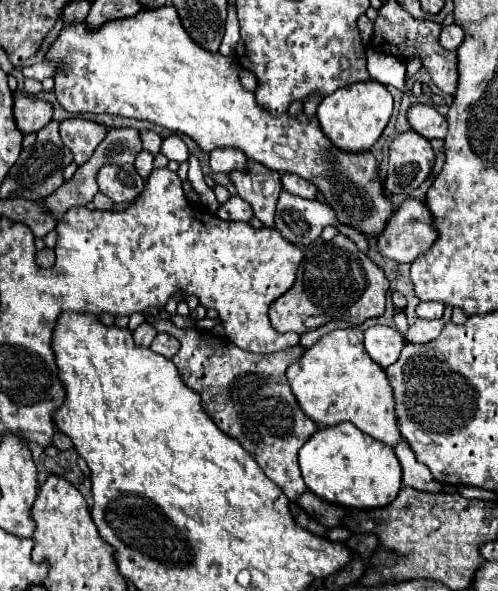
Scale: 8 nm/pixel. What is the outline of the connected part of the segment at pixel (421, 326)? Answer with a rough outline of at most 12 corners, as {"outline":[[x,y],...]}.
{"outline":[[446,306],[441,320],[421,320],[407,330],[407,342],[435,340],[451,320]]}

